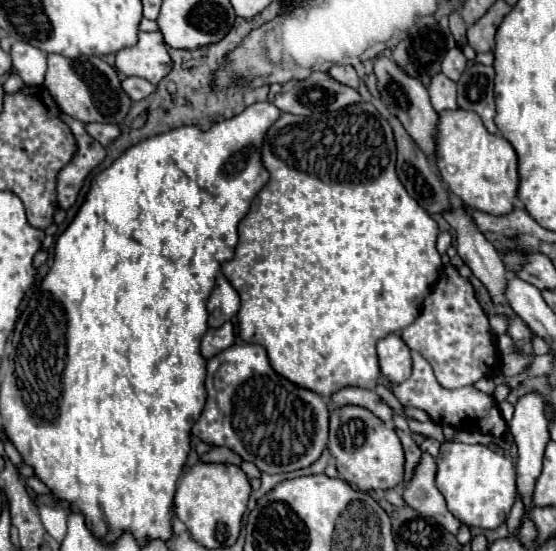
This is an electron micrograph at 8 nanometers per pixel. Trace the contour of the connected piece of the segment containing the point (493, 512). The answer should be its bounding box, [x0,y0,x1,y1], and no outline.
[437,441,515,529]

